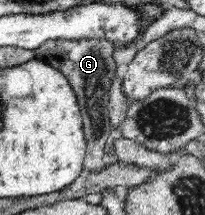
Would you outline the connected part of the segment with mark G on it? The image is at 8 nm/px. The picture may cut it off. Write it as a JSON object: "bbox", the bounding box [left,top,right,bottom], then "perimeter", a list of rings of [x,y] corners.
{"bbox":[34,37,118,171],"perimeter":[[[82,37],[82,39],[48,39],[44,43],[40,43],[34,49],[34,58],[42,60],[46,64],[50,64],[55,70],[58,70],[68,78],[72,89],[76,95],[79,107],[81,108],[81,115],[83,120],[83,131],[86,141],[86,153],[84,158],[84,168],[90,171],[102,170],[105,166],[102,157],[104,157],[104,145],[108,141],[113,128],[109,124],[109,99],[114,78],[117,78],[118,63],[114,60],[114,51],[116,47],[109,39],[90,39],[89,37]]]}

